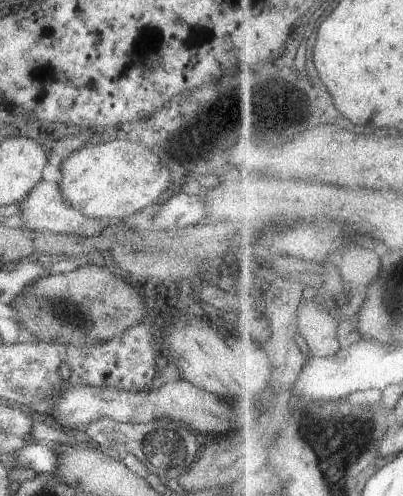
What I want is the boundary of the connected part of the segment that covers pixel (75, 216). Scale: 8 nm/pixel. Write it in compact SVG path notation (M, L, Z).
M42 179L28 194L22 198L22 200L19 200L18 206L20 206L20 218L24 220L24 226L26 228L29 228L30 230L40 231L43 233L66 233L66 234L73 234L78 235L81 237L89 237L93 234L96 234L97 232L100 232L104 227L109 226L110 222L109 220L103 220L103 219L93 219L87 216L84 216L81 212L78 212L78 209L74 208L73 206L70 206L61 195L61 190L59 189L59 186L57 183L52 183L50 181L45 181Z

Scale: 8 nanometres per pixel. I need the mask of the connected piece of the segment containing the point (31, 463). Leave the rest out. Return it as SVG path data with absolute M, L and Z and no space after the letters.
M31 442L15 452L17 468L32 468L37 475L54 474L57 467L58 446L47 442Z

